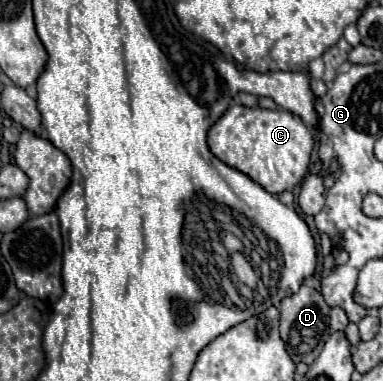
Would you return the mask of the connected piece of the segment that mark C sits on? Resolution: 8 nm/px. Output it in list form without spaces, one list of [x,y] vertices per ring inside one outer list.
[[[229,106],[209,128],[207,144],[221,162],[247,174],[269,194],[281,194],[285,190],[293,190],[305,178],[315,142],[311,128],[287,110]]]

